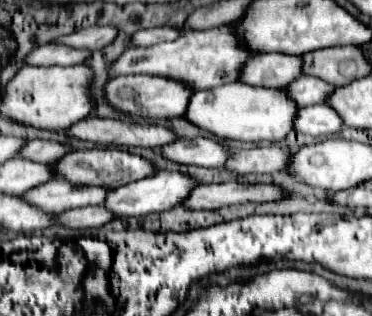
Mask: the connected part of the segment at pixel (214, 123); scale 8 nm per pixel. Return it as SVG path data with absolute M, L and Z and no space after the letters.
M235 81L235 83L219 85L215 89L193 93L185 117L191 123L219 135L221 139L259 143L259 141L285 139L295 129L297 111L299 107L285 89L267 89L267 87L255 87L243 81Z

